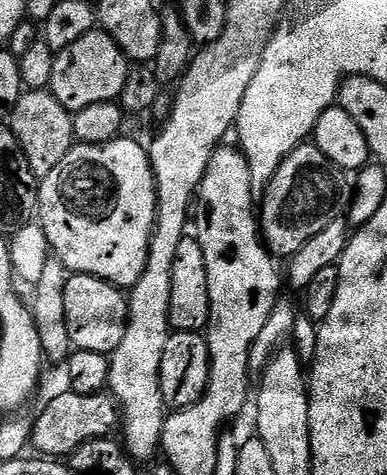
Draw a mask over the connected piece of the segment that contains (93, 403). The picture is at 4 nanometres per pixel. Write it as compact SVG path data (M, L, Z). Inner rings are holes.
M63 390L59 396L54 396L46 404L46 409L39 414L38 417L33 417L32 420L32 448L35 448L35 453L43 454L48 458L69 458L76 449L88 443L89 440L109 437L117 433L120 428L120 409L118 401L113 396L105 391L97 392L96 394L76 394L69 390Z

